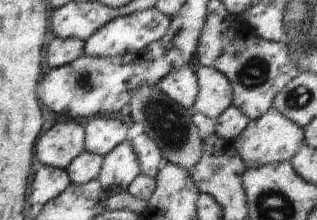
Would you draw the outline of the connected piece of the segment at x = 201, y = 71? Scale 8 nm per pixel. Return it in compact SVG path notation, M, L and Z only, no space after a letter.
M209 66L196 67L199 93L193 111L203 113L206 117L219 117L231 106L233 88L227 77L217 69Z

